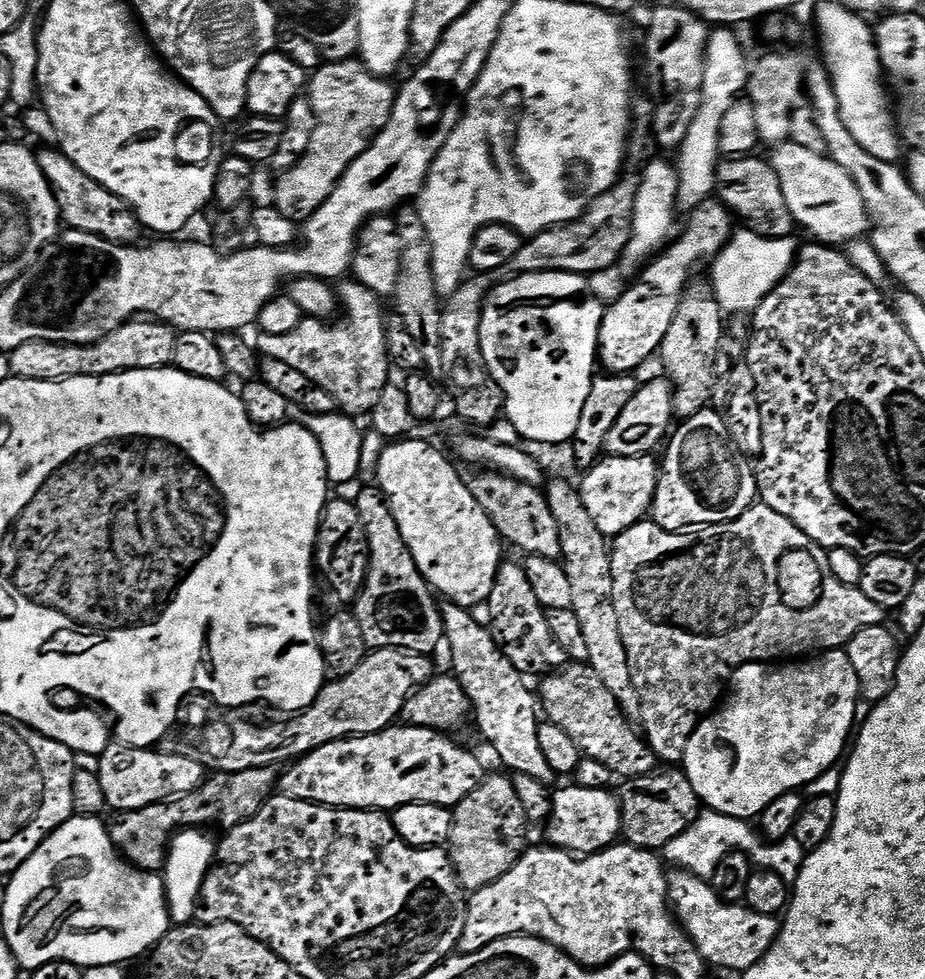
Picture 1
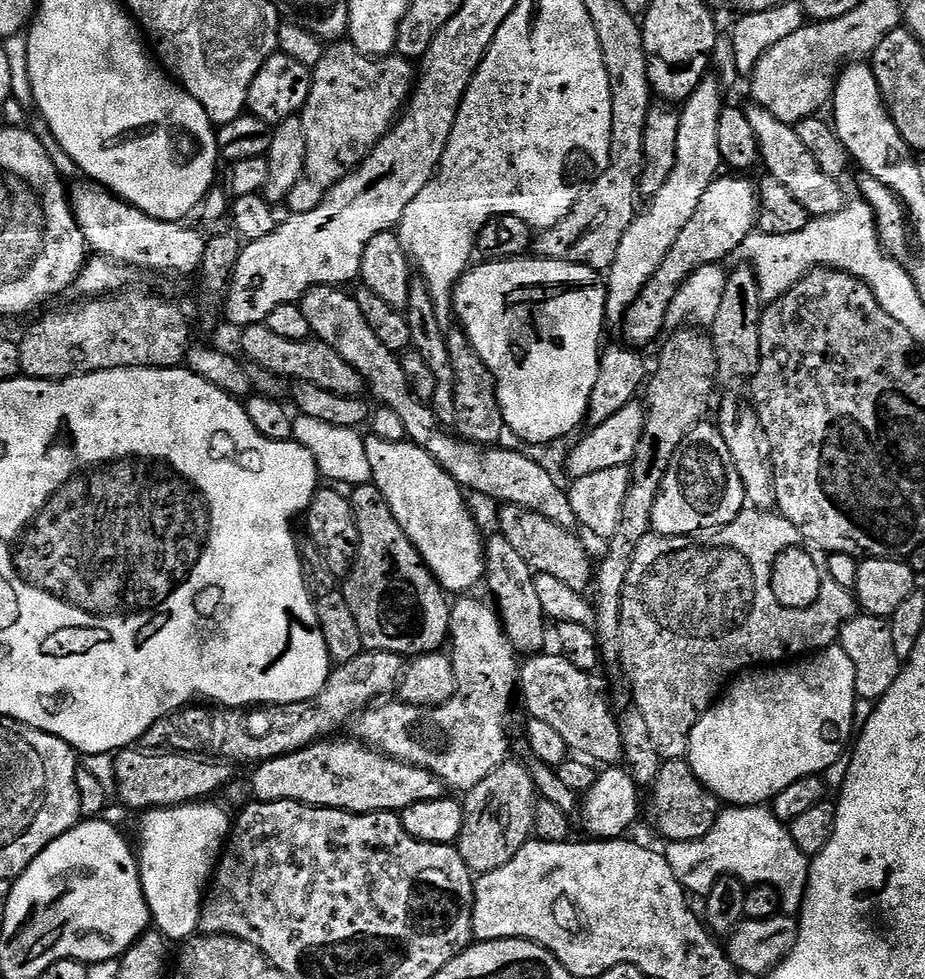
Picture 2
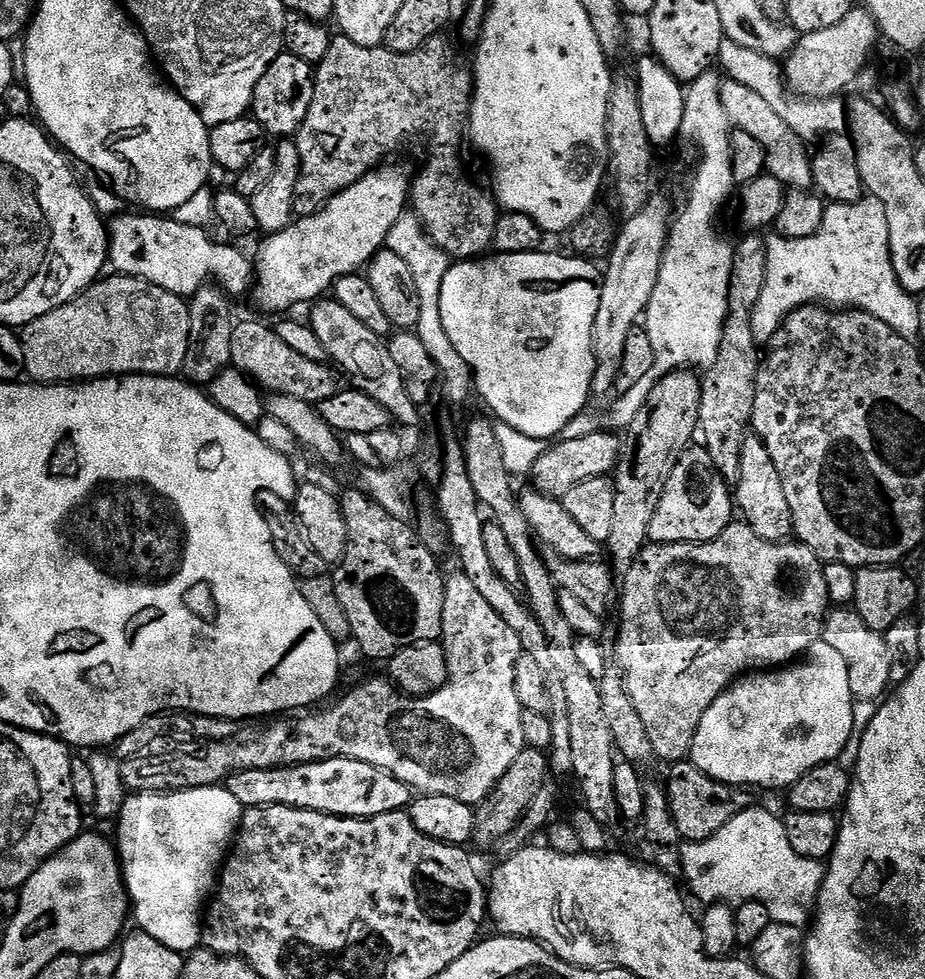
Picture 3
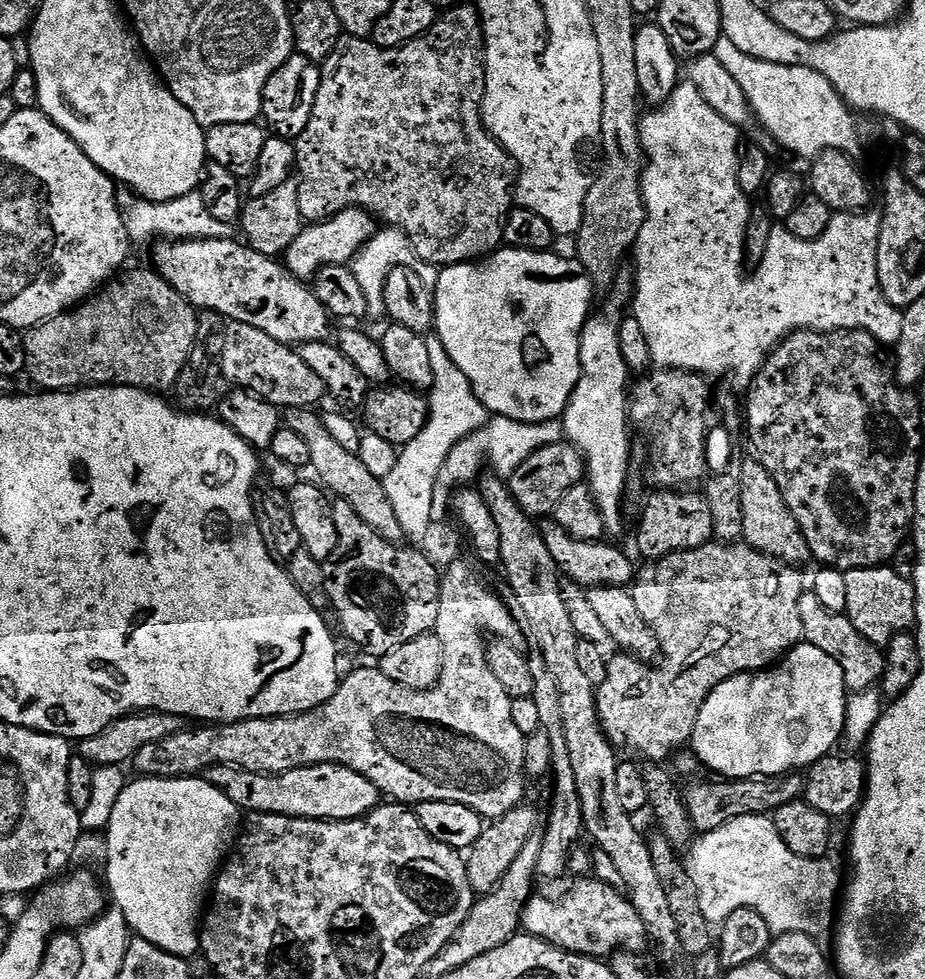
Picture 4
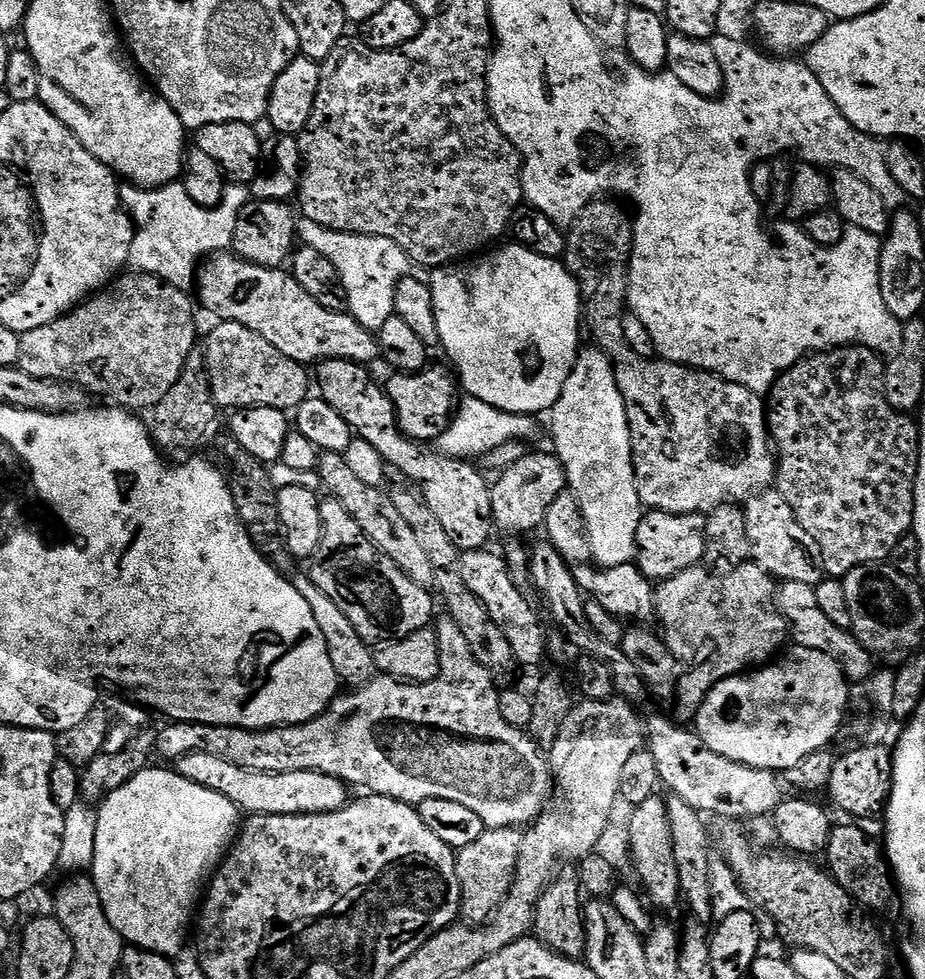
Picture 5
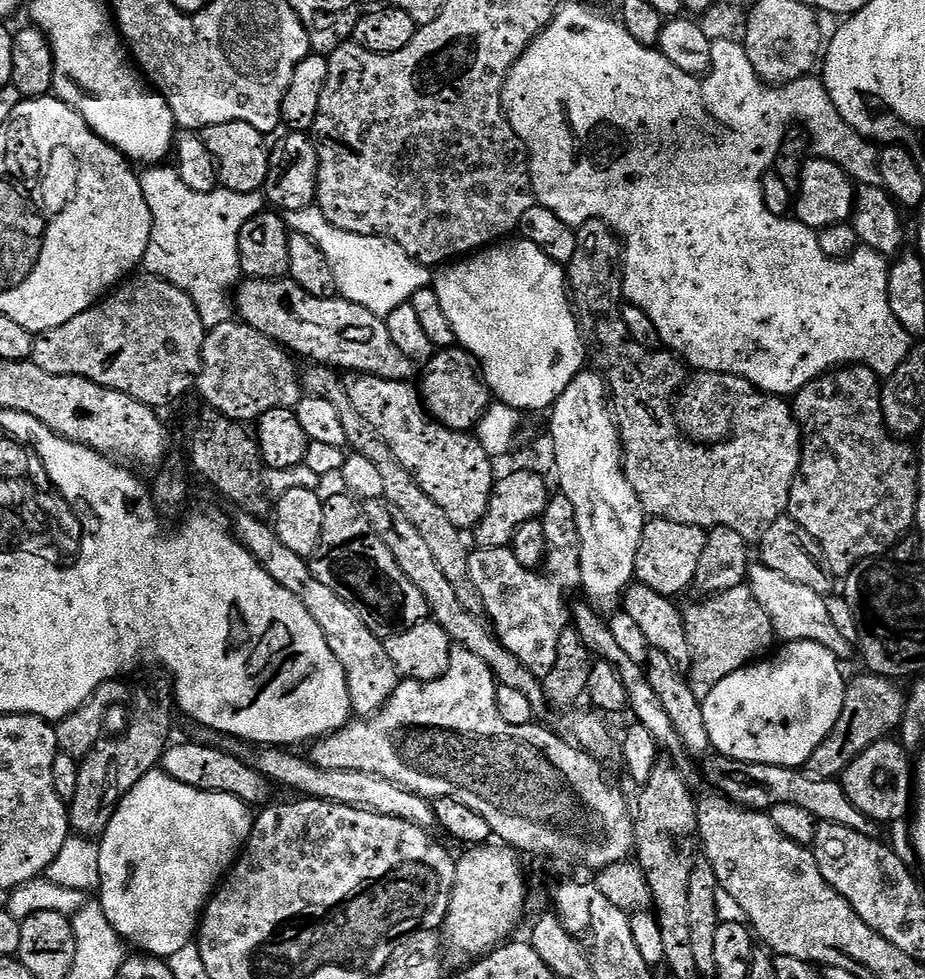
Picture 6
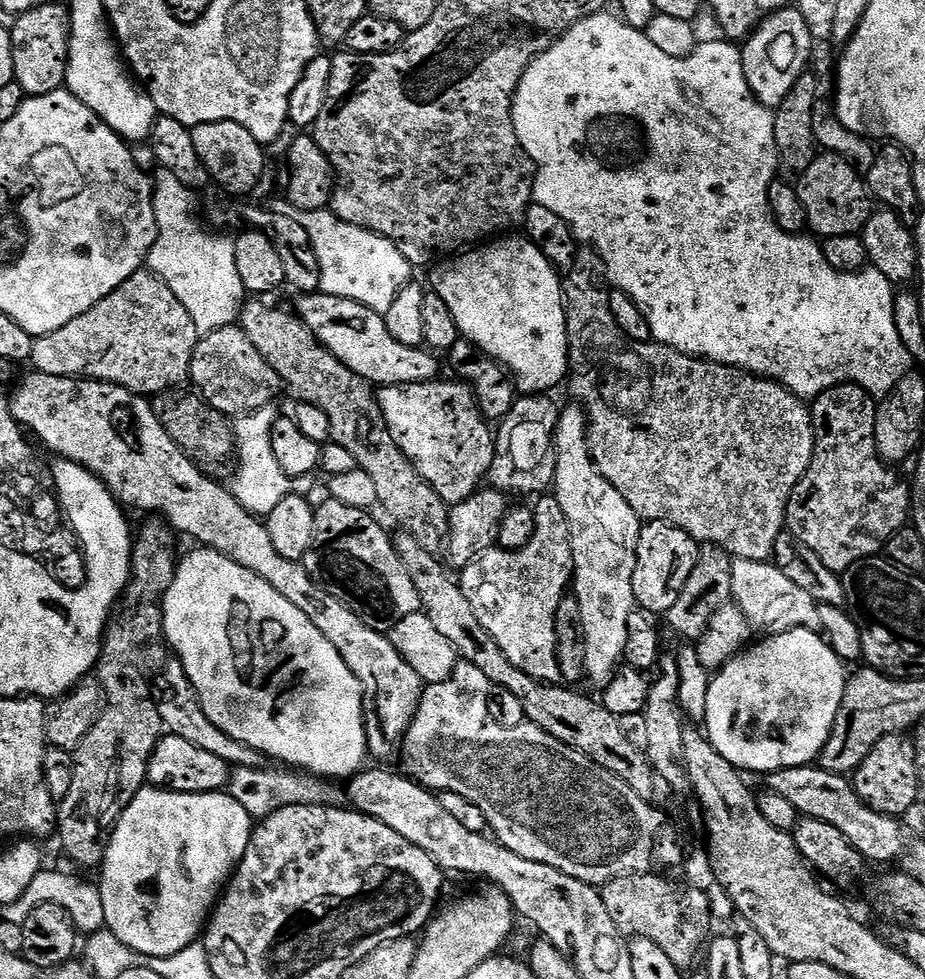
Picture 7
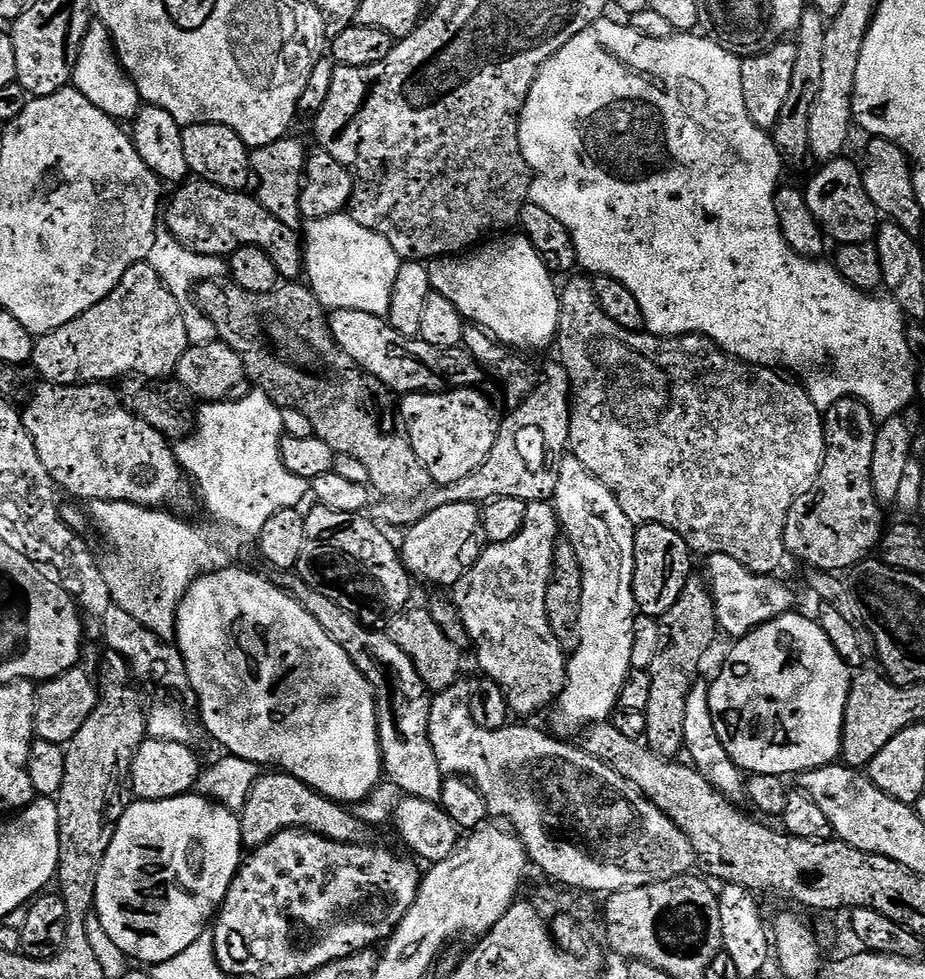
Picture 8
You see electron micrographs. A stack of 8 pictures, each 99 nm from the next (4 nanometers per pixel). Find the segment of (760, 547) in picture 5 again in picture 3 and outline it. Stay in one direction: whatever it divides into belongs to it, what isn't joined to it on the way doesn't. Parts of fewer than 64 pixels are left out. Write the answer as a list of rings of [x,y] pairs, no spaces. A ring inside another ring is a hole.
[[[755,434],[745,435],[740,448],[740,472],[734,478],[734,504],[742,515],[743,523],[749,524],[754,534],[763,540],[784,542],[793,535],[790,502],[786,502],[786,490],[782,490],[782,478],[770,450]]]

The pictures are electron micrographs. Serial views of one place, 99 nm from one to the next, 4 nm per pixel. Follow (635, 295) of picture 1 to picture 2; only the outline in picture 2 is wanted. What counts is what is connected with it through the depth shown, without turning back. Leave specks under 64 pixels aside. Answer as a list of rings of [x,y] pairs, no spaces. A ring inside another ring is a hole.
[[[740,174],[721,175],[702,194],[702,202],[698,202],[698,210],[694,210],[694,218],[686,222],[682,234],[678,234],[674,246],[670,246],[670,254],[662,258],[662,266],[646,282],[642,294],[630,306],[622,321],[623,339],[629,345],[641,346],[651,340],[661,339],[660,331],[665,331],[665,320],[670,304],[679,288],[691,275],[707,264],[720,264],[724,259],[732,258],[738,246],[748,235],[757,231],[760,219],[760,193],[755,183],[743,180]]]

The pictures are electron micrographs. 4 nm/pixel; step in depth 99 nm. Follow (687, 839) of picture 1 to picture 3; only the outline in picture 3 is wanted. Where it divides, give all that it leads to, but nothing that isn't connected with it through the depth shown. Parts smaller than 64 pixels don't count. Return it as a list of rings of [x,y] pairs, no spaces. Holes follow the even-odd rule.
[[[753,806],[730,818],[730,822],[726,822],[726,826],[718,830],[718,834],[705,840],[685,843],[680,849],[680,870],[682,880],[688,883],[687,891],[689,893],[692,891],[704,906],[723,903],[739,906],[745,904],[747,900],[760,900],[768,905],[775,923],[803,929],[813,915],[826,868],[819,860],[801,858],[794,854],[794,846],[790,846],[790,841],[786,839],[783,819],[764,808]]]

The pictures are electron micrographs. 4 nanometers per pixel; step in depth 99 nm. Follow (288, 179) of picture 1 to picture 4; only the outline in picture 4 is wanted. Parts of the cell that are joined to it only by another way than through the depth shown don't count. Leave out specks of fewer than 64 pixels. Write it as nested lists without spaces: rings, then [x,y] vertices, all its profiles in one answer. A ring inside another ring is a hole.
[[[471,3],[460,4],[447,9],[437,19],[436,25],[424,36],[411,40],[400,48],[379,48],[371,39],[345,35],[335,50],[323,61],[320,69],[320,85],[318,98],[314,102],[314,114],[310,118],[310,126],[297,138],[296,166],[300,189],[298,190],[298,210],[306,222],[319,222],[337,216],[347,208],[362,208],[372,213],[377,221],[387,227],[397,228],[408,237],[412,249],[416,251],[417,261],[437,266],[450,264],[466,264],[491,256],[504,244],[504,227],[508,213],[514,207],[514,193],[518,179],[516,160],[494,137],[484,125],[484,116],[480,107],[484,101],[486,90],[486,74],[484,73],[484,27],[480,25],[480,13]]]

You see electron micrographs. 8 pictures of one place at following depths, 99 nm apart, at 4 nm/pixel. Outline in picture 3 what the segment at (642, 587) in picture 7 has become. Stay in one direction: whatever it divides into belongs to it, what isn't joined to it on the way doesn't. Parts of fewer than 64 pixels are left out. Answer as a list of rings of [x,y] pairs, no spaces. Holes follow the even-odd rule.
[[[689,446],[666,482],[648,538],[653,544],[701,544],[718,538],[733,520],[734,496],[729,481],[716,469],[707,448]]]

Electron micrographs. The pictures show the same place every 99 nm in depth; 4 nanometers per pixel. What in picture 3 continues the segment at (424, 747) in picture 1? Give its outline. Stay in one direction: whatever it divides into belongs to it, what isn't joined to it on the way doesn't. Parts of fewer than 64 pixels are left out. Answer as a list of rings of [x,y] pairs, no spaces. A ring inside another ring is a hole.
[[[341,756],[313,764],[297,764],[294,768],[242,770],[242,774],[228,777],[226,787],[246,810],[285,804],[291,808],[325,812],[328,816],[377,816],[399,812],[407,809],[414,799],[412,789],[384,769]]]

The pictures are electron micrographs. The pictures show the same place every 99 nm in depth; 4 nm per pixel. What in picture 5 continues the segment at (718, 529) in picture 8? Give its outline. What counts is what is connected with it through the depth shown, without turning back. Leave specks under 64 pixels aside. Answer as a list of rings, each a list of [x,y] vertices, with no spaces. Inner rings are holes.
[[[597,198],[592,203],[586,205],[584,213],[575,224],[571,225],[567,233],[568,250],[564,253],[562,260],[569,272],[576,277],[582,295],[582,316],[586,321],[586,328],[592,331],[595,347],[605,352],[612,359],[616,370],[616,381],[622,390],[622,396],[628,407],[628,421],[632,427],[632,461],[636,471],[636,485],[640,491],[640,502],[645,509],[657,512],[669,512],[670,514],[694,514],[699,512],[707,514],[713,512],[718,506],[731,504],[733,502],[747,502],[771,489],[778,480],[778,453],[772,443],[772,437],[768,430],[768,414],[766,411],[766,400],[759,392],[751,392],[746,386],[735,384],[729,380],[723,380],[721,376],[715,376],[713,372],[706,372],[699,368],[688,368],[685,364],[676,364],[672,360],[661,358],[649,358],[639,356],[626,342],[624,333],[624,318],[626,315],[626,301],[628,299],[628,269],[632,258],[633,248],[633,217],[624,213],[624,208],[612,198]],[[724,436],[736,440],[736,445],[732,448],[732,464],[724,457],[724,452],[720,447],[724,444]]]

